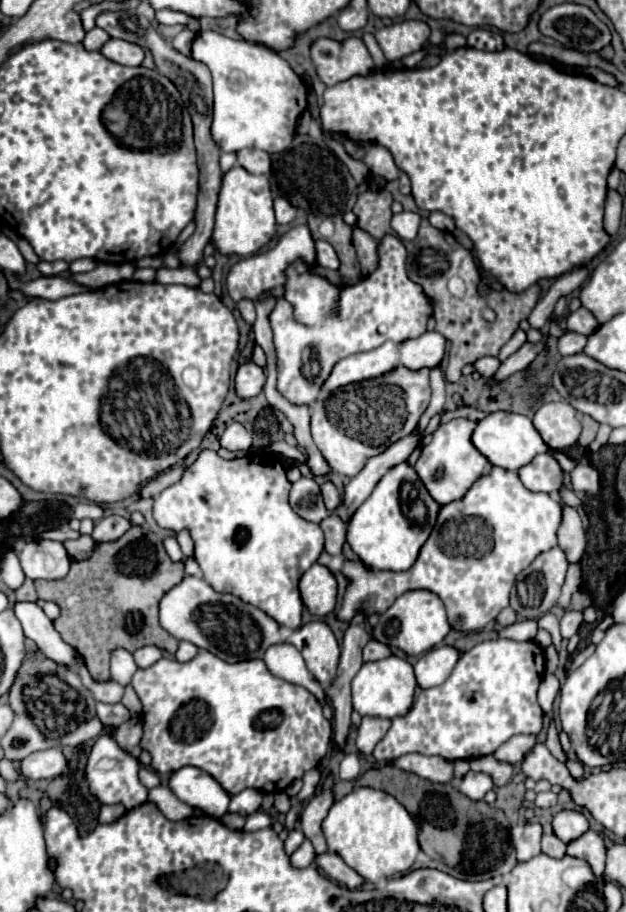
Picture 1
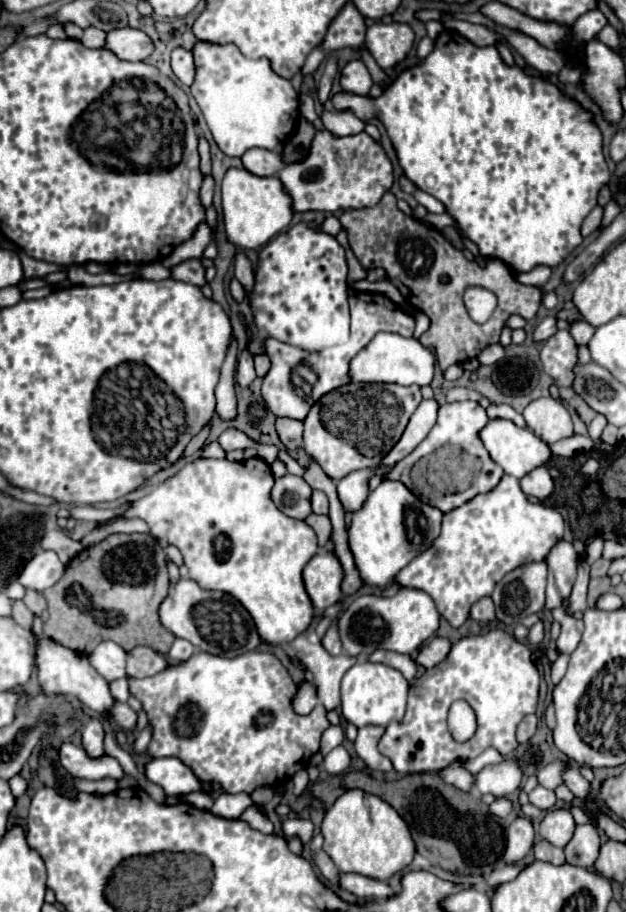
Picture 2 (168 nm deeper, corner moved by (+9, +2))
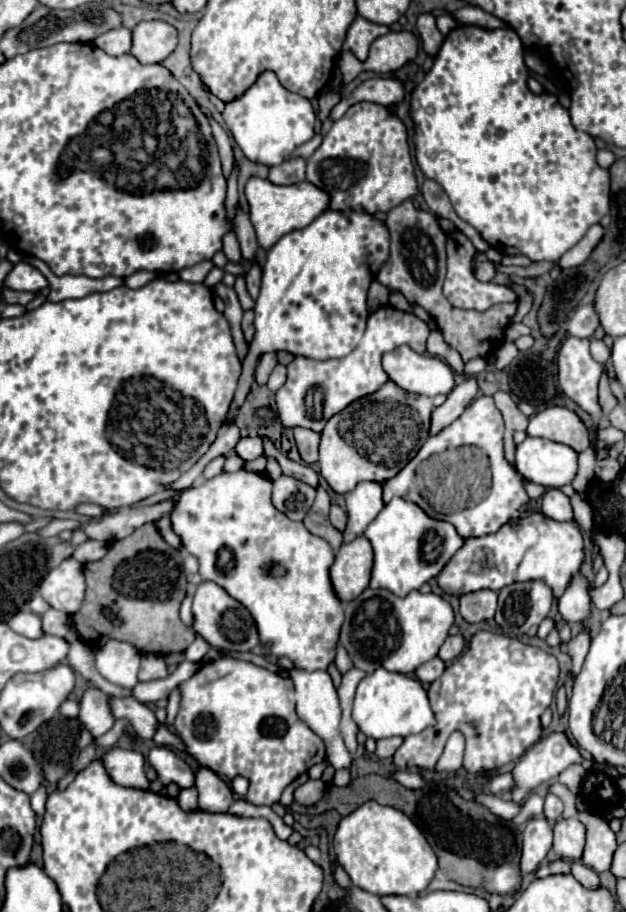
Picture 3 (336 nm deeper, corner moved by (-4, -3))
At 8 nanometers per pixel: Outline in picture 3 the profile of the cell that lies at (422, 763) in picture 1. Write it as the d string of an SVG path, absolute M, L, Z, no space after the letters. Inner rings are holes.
M382 738L382 740L376 742L376 752L374 752L374 754L376 754L380 760L392 758L400 744L402 744L402 738Z

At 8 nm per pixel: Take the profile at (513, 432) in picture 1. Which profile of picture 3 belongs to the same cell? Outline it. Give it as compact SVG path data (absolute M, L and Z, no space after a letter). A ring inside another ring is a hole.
M526 436L526 440L516 446L518 472L528 482L546 488L562 488L564 484L570 484L576 474L576 460L578 454L570 446L546 438Z

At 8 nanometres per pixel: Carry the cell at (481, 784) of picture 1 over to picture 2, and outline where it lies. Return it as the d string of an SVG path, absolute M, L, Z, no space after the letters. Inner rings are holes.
M513 757L497 765L485 767L479 775L475 775L475 787L481 793L493 793L495 797L505 797L519 789L521 779L523 779L521 761Z

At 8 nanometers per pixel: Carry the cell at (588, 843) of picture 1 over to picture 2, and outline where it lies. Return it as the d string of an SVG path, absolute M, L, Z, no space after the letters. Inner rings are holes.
M591 823L577 825L573 839L565 847L567 863L593 869L593 863L599 855L599 847L601 847L601 839L599 839L597 827Z

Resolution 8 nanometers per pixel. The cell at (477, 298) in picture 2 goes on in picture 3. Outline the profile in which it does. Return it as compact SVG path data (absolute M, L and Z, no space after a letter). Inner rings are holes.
M462 232L448 234L448 276L444 282L444 296L450 300L450 304L456 308L486 312L494 304L514 302L516 294L510 288L476 280L476 276L472 272L472 256L474 256L474 246Z

